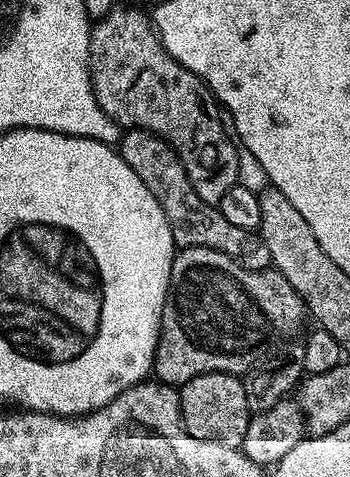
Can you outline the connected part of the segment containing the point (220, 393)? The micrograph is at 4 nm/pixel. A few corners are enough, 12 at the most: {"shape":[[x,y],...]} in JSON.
{"shape":[[230,372],[179,385],[194,438],[240,448],[250,413]]}

